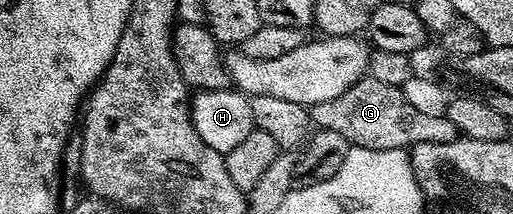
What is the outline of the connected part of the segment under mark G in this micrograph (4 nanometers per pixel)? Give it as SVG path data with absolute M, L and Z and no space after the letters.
M364 77L344 89L340 97L315 103L312 108L313 126L340 133L351 145L364 149L409 149L421 143L443 143L459 138L456 125L452 125L446 115L432 117L420 113L415 107L415 100L403 91L401 86L386 85Z

